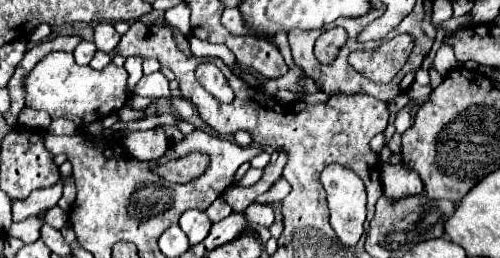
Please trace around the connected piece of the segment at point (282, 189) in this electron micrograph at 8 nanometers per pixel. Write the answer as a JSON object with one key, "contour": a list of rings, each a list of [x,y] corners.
{"contour":[[[282,177],[267,192],[259,195],[255,202],[268,204],[270,202],[282,201],[290,191],[291,185]]]}

